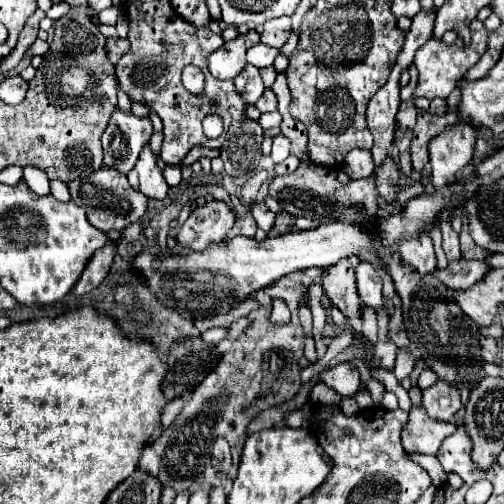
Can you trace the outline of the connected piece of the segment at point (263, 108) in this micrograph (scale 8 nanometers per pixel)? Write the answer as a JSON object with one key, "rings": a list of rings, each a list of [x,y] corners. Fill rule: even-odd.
{"rings":[[[264,90],[264,94],[262,94],[260,100],[256,102],[256,108],[258,108],[260,112],[274,112],[276,106],[278,106],[278,98],[276,98],[276,94],[274,94],[272,90]]]}

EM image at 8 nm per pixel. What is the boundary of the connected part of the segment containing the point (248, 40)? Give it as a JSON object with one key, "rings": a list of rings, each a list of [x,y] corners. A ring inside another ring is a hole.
{"rings":[[[250,30],[248,34],[242,34],[234,40],[226,42],[226,46],[222,46],[214,54],[210,54],[210,58],[208,58],[210,72],[218,80],[234,80],[248,64],[246,50],[254,44],[260,44],[260,34],[256,30]]]}

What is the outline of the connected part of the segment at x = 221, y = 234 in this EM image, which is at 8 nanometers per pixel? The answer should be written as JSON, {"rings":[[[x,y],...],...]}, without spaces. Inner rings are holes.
{"rings":[[[218,200],[206,202],[202,208],[192,210],[190,218],[180,226],[176,242],[188,250],[206,250],[212,242],[226,240],[228,230],[234,224],[234,212]]]}

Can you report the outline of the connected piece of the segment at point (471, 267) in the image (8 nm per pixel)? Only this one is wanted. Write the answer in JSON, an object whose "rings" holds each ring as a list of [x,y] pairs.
{"rings":[[[458,260],[454,266],[448,266],[446,270],[440,270],[440,280],[452,288],[452,290],[468,290],[474,286],[480,278],[484,278],[492,268],[486,266],[486,262],[470,262],[470,260]]]}

